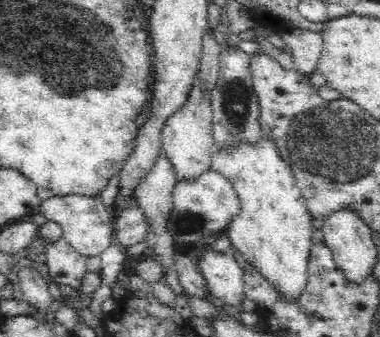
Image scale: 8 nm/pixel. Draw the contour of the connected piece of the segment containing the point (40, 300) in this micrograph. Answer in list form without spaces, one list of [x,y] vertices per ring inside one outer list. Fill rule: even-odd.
[[[23,267],[17,271],[17,279],[19,279],[19,289],[23,293],[23,299],[40,313],[45,313],[53,303],[53,299],[49,292],[49,285],[43,280],[39,271],[34,267]]]

